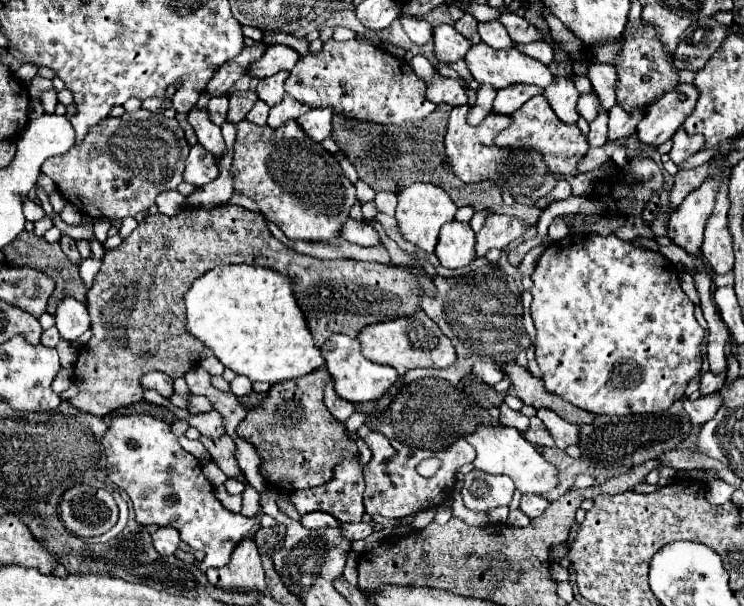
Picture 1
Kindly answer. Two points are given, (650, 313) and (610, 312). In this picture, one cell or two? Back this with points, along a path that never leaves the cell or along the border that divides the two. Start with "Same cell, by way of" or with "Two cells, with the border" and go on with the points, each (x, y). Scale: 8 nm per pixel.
Same cell, by way of (632, 303)

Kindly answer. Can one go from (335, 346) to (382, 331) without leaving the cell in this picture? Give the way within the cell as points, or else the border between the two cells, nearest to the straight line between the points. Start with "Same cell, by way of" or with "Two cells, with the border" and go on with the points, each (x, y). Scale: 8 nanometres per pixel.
Two cells, with the border (357, 337), (361, 345), (361, 354), (367, 360), (371, 360), (375, 364), (392, 366), (400, 375)

